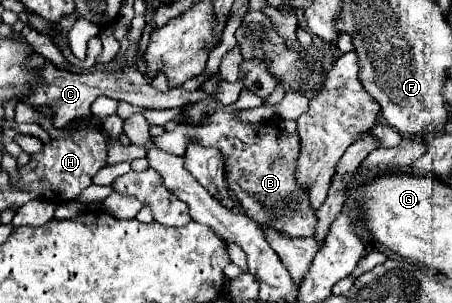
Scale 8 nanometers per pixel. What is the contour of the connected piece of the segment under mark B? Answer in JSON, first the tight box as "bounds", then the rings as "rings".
{"bounds":[153,108,317,238],"rings":[[[221,108],[200,125],[179,124],[173,132],[165,130],[161,136],[153,138],[153,144],[159,150],[165,150],[177,156],[185,155],[189,140],[195,140],[201,146],[219,148],[225,162],[227,184],[239,198],[245,214],[249,214],[261,226],[267,224],[293,238],[311,236],[315,232],[317,216],[309,206],[309,196],[299,188],[293,176],[295,162],[301,148],[297,134],[277,132],[279,128],[273,126],[271,120],[245,124],[235,120],[235,116],[237,114],[233,110]]]}

